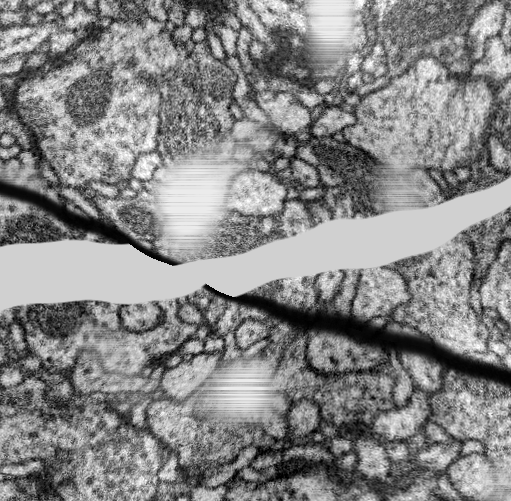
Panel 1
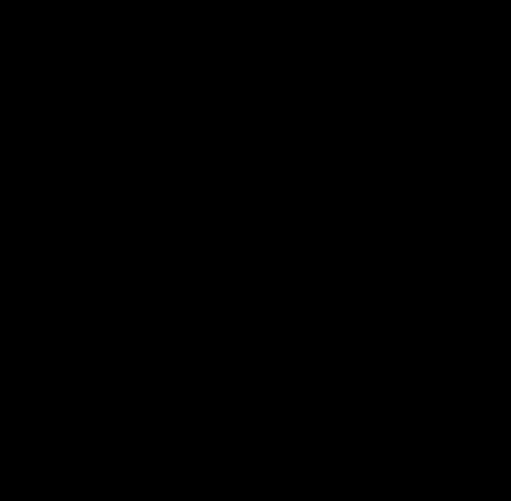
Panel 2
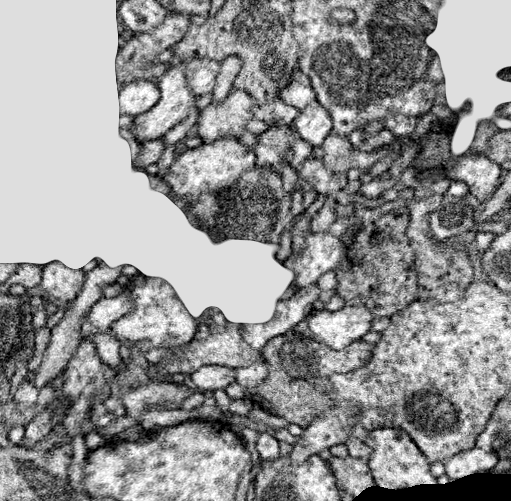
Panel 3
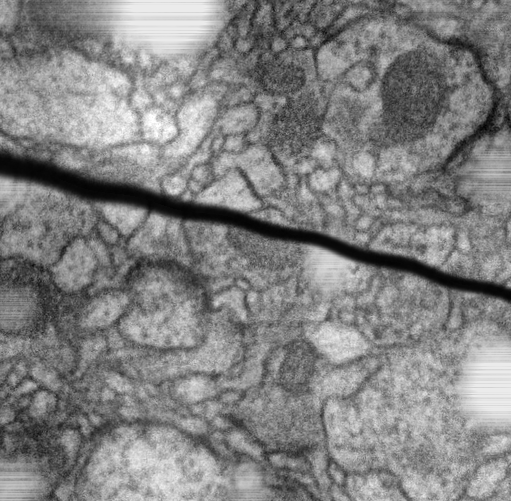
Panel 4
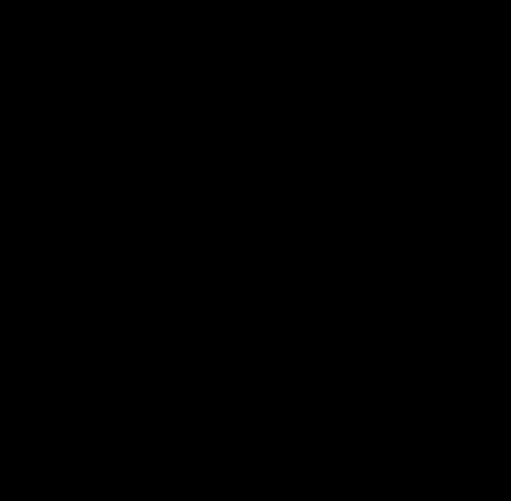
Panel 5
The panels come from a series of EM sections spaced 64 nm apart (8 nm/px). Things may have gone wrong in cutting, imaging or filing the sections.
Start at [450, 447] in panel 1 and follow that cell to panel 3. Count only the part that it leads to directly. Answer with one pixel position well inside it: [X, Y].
[27, 395]

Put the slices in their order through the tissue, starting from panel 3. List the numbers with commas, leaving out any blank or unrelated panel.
3, 4, 1

